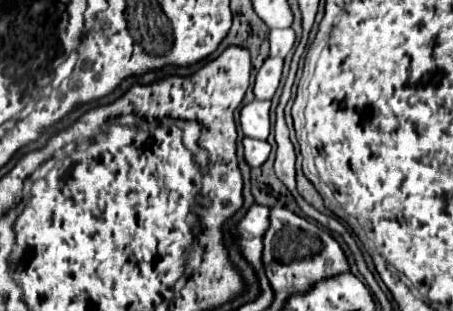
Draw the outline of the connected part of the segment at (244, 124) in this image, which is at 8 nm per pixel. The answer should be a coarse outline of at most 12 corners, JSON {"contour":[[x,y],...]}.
{"contour":[[251,101],[241,109],[247,137],[267,139],[271,101]]}

